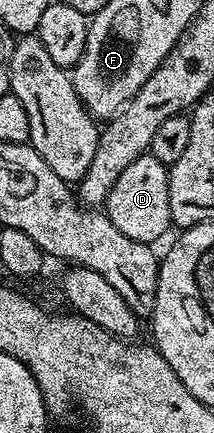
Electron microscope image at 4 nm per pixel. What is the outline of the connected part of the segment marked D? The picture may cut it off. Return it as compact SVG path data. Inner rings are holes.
M144 153L133 161L111 188L103 211L112 224L131 240L156 244L168 230L171 230L171 204L167 201L167 180L169 171L151 153Z

